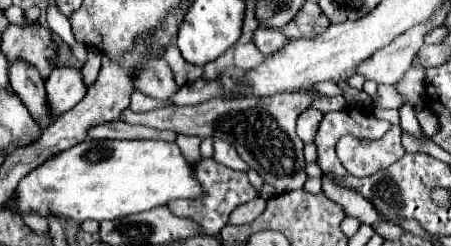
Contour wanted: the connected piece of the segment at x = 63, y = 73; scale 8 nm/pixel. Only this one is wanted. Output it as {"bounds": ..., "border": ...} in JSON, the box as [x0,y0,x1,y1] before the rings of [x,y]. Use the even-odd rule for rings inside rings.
{"bounds":[45,66,87,116],"border":[[[75,66],[55,68],[45,82],[45,88],[53,116],[71,110],[83,98],[83,94],[87,94],[87,84],[83,82],[81,68]]]}

